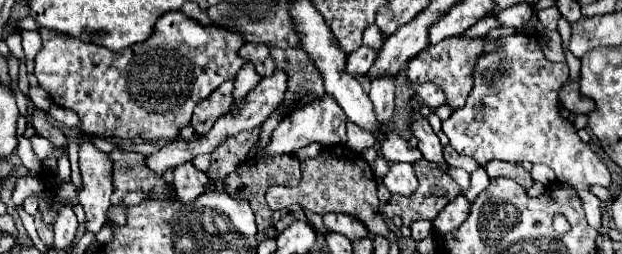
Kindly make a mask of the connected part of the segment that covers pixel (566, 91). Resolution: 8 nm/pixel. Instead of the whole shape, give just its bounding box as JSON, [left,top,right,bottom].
[560,79,594,115]

